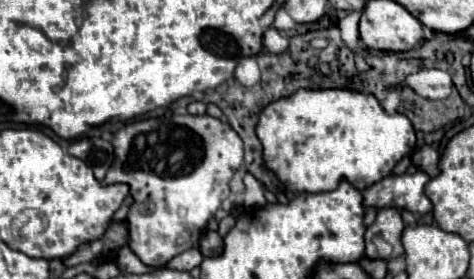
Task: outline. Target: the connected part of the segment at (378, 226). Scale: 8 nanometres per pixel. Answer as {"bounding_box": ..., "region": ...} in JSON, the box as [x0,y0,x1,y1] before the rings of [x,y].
{"bounding_box":[365,208,405,258],"region":[[[381,208],[375,222],[367,228],[367,234],[365,234],[365,244],[367,244],[367,250],[365,250],[365,256],[367,258],[379,258],[379,252],[373,244],[373,238],[377,234],[383,234],[383,240],[385,242],[391,242],[393,246],[393,258],[395,256],[401,256],[403,254],[403,244],[401,244],[401,232],[403,232],[405,224],[401,220],[401,214],[397,208]]]}

